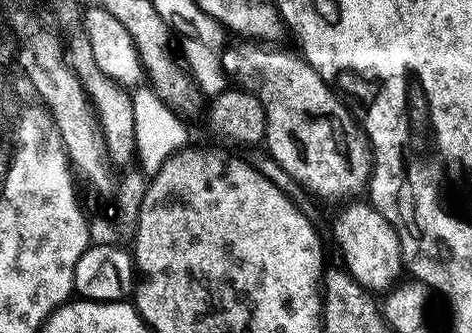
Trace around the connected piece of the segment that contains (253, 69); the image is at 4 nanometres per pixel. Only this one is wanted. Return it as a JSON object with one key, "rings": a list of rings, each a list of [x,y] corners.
{"rings":[[[238,43],[235,49],[223,48],[222,67],[234,77],[239,86],[259,97],[266,115],[266,150],[273,159],[280,163],[290,177],[305,188],[310,195],[319,200],[353,200],[354,195],[362,192],[369,184],[373,170],[373,153],[370,151],[369,138],[359,120],[343,98],[327,84],[326,80],[315,71],[297,52],[281,53],[278,47],[263,47],[258,43]]]}

